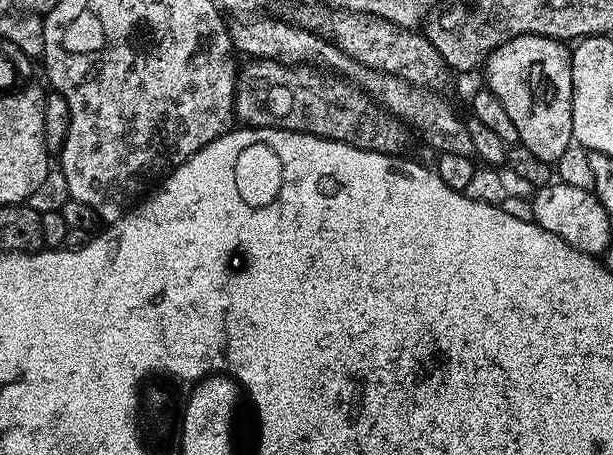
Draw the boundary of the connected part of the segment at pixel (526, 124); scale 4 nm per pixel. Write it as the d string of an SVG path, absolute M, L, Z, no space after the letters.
M520 36L500 44L494 52L490 52L483 65L484 83L503 102L507 115L515 127L519 129L520 145L531 150L531 154L543 161L555 162L567 146L574 143L571 126L571 106L573 105L573 83L571 82L571 52L560 40L552 40L546 36Z

